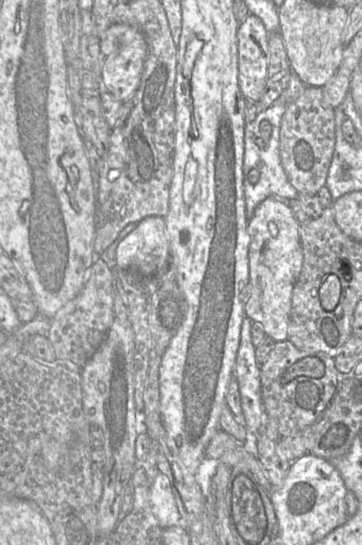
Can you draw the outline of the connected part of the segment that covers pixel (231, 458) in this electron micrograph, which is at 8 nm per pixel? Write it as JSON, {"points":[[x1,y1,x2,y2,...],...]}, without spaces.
{"points":[[218,430,210,441,206,458,222,461,226,466,244,466,254,474,257,482,270,494,273,487,258,458,245,449,231,434]]}

